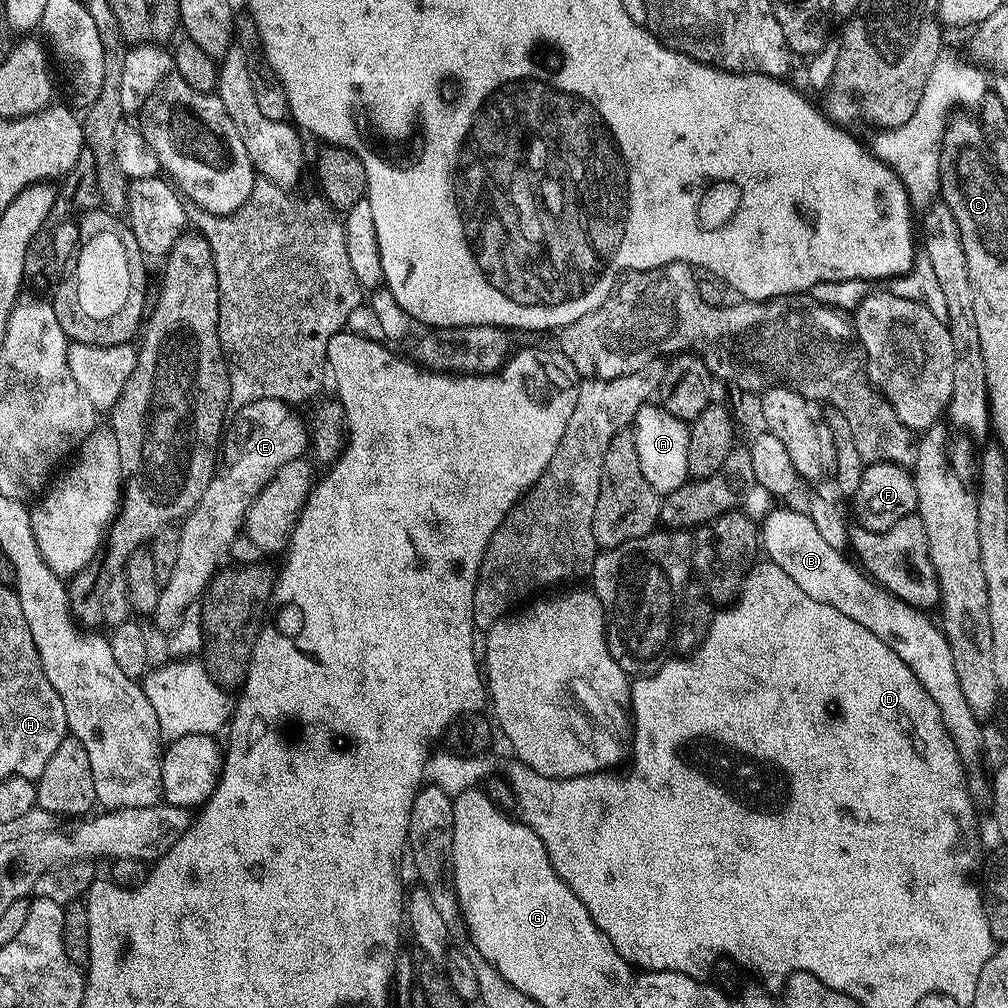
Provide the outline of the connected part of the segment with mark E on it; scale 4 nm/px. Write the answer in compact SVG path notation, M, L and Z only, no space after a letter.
M253 399L241 410L240 417L233 424L231 421L222 444L222 469L213 476L194 510L179 525L178 563L161 587L154 613L158 627L172 629L185 608L193 605L205 593L221 567L220 559L233 547L243 527L244 515L262 486L273 474L282 470L286 462L301 459L305 455L304 451L309 451L305 421L299 420L292 412L295 411L283 400Z

